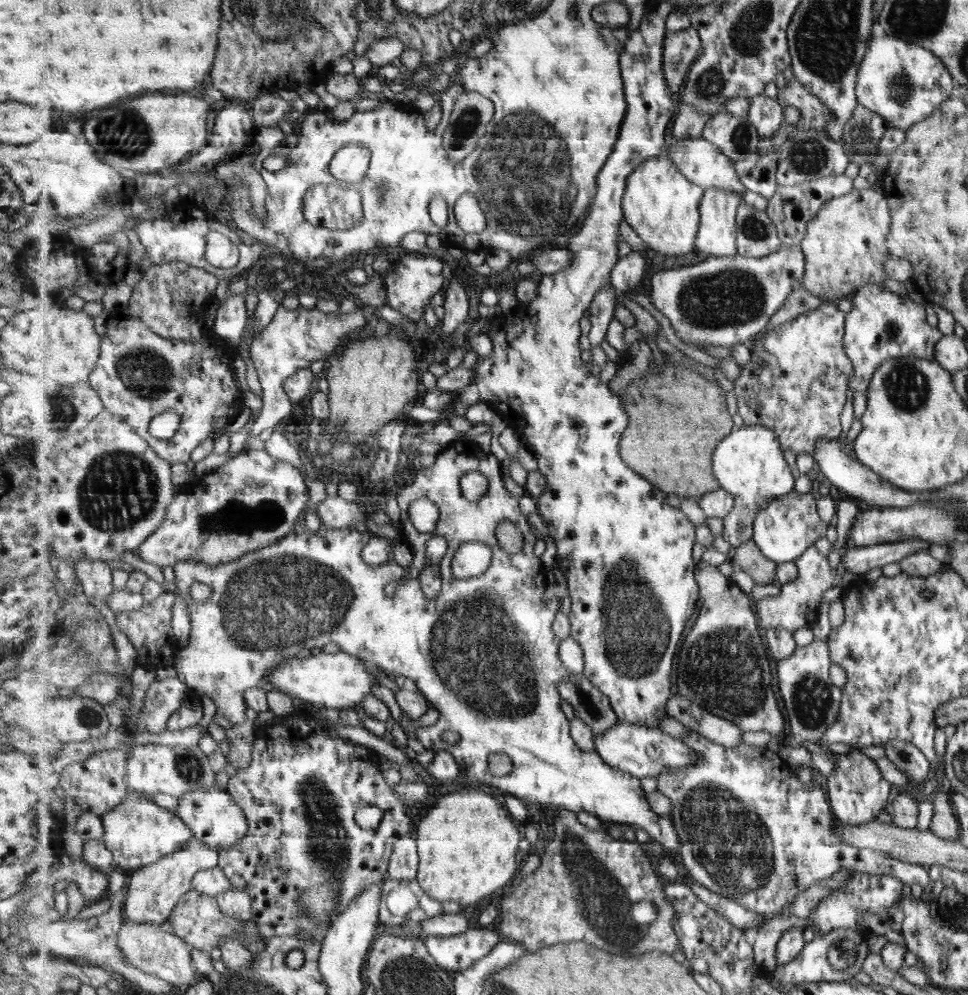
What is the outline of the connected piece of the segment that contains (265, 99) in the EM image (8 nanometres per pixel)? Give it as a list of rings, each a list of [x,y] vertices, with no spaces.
[[[264,93],[252,100],[252,113],[257,128],[272,128],[283,120],[293,108],[293,104],[283,100],[279,95]]]

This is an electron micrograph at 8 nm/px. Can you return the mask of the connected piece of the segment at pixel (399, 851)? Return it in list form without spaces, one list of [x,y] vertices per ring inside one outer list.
[[[409,836],[398,841],[391,856],[388,877],[393,882],[409,882],[418,879],[420,856],[417,854],[417,842]]]

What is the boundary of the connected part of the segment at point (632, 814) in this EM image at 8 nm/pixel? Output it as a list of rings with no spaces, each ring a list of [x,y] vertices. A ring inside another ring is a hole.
[[[459,438],[459,440],[447,446],[446,450],[436,455],[436,461],[431,467],[418,468],[418,473],[415,475],[413,484],[402,487],[397,493],[396,500],[400,507],[399,522],[402,529],[402,538],[407,540],[409,549],[411,550],[412,558],[408,567],[401,567],[394,562],[392,558],[379,566],[367,564],[362,558],[361,551],[369,539],[371,539],[372,532],[357,532],[354,527],[333,529],[325,525],[321,525],[317,531],[311,532],[301,521],[295,524],[295,528],[293,528],[293,532],[291,532],[290,535],[279,540],[277,544],[267,546],[267,548],[261,548],[261,550],[247,552],[245,556],[231,560],[229,564],[210,566],[209,564],[203,564],[203,562],[195,562],[195,560],[181,560],[181,562],[174,567],[175,584],[179,588],[179,594],[184,596],[184,602],[187,604],[189,614],[191,614],[191,626],[193,626],[193,629],[191,629],[191,638],[189,638],[187,646],[180,648],[178,657],[175,658],[174,661],[181,682],[187,685],[189,690],[196,691],[199,694],[203,693],[210,697],[216,705],[217,712],[231,723],[234,725],[243,724],[248,716],[248,704],[246,701],[247,690],[262,686],[267,675],[269,675],[269,671],[271,671],[275,665],[283,663],[283,659],[294,659],[295,654],[299,654],[299,652],[303,652],[303,650],[313,650],[313,648],[317,647],[323,648],[325,644],[335,642],[341,651],[344,650],[347,654],[357,656],[366,662],[373,662],[380,670],[383,669],[387,674],[404,676],[414,681],[418,690],[430,703],[430,706],[440,713],[434,725],[421,728],[416,732],[417,739],[422,742],[426,749],[431,749],[435,752],[442,750],[451,752],[455,760],[457,760],[458,765],[463,770],[463,773],[470,776],[476,784],[496,791],[498,794],[508,793],[521,801],[534,801],[541,805],[553,805],[557,806],[557,808],[562,807],[575,814],[579,812],[589,812],[599,817],[603,821],[603,824],[611,821],[613,823],[627,824],[634,829],[643,829],[650,836],[650,840],[657,845],[658,852],[668,852],[668,854],[672,856],[681,856],[682,844],[681,841],[679,841],[678,833],[674,830],[673,820],[671,820],[669,816],[665,817],[655,813],[654,810],[650,808],[649,801],[646,798],[647,792],[643,788],[642,779],[613,768],[595,751],[583,750],[579,747],[574,736],[571,734],[572,722],[569,720],[569,717],[567,717],[567,713],[563,710],[559,684],[564,678],[567,678],[569,674],[572,674],[572,672],[562,661],[562,656],[560,655],[562,640],[553,630],[555,618],[557,618],[557,614],[561,611],[561,600],[556,597],[547,598],[548,572],[543,567],[539,557],[534,553],[535,545],[541,537],[535,532],[530,518],[527,519],[527,515],[523,514],[523,510],[521,510],[521,506],[519,506],[519,499],[511,496],[509,490],[505,488],[501,476],[501,464],[499,460],[497,460],[493,454],[483,452],[483,448],[479,448],[479,444],[473,443],[472,440]],[[469,472],[481,472],[483,476],[489,478],[489,489],[487,489],[487,493],[483,495],[483,498],[478,501],[470,501],[468,498],[465,498],[461,488],[461,478]],[[419,497],[432,500],[440,508],[440,520],[433,532],[419,532],[419,530],[415,528],[415,524],[411,522],[409,507],[411,507],[411,501],[419,499]],[[503,521],[511,521],[523,531],[523,535],[525,535],[525,550],[523,550],[521,554],[510,556],[509,554],[505,554],[503,548],[501,548],[499,538],[497,538],[497,527],[499,527],[499,524]],[[433,537],[445,537],[445,539],[449,541],[449,550],[447,550],[447,554],[445,554],[443,560],[441,560],[441,579],[443,579],[441,592],[436,600],[428,600],[421,586],[421,571],[427,567],[427,541],[433,539]],[[469,541],[479,541],[487,544],[487,546],[493,549],[494,555],[485,574],[482,574],[480,578],[465,581],[458,579],[453,574],[452,562],[457,549],[459,549],[463,543]],[[195,582],[207,583],[207,585],[211,586],[211,589],[213,589],[213,596],[211,596],[207,603],[197,603],[193,601],[193,596],[189,594],[189,591],[191,591],[191,585]],[[393,582],[397,582],[397,591],[395,591],[395,595],[387,595],[387,593],[385,593],[385,586],[387,586],[387,584],[393,584]],[[445,731],[455,731],[459,733],[461,740],[453,745],[445,742],[445,740],[443,740],[443,733],[445,733]],[[491,754],[506,754],[510,758],[513,765],[508,775],[503,775],[502,777],[495,776],[495,774],[489,770],[489,758],[491,758]]]

